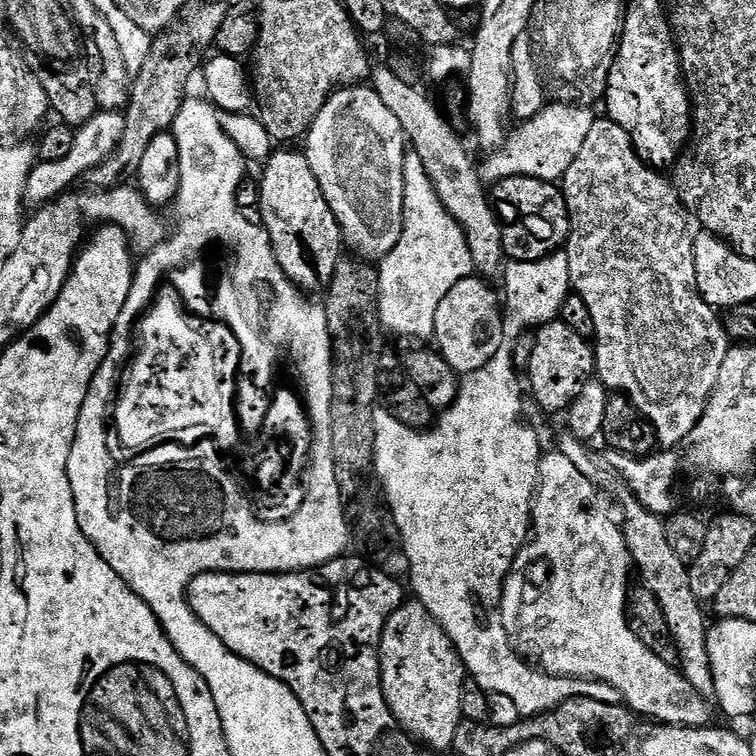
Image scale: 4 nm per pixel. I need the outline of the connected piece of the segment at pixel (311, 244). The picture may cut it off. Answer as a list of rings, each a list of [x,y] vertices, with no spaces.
[[[273,151],[272,155],[263,161],[262,168],[264,173],[258,176],[260,185],[258,215],[260,214],[259,219],[263,228],[269,234],[274,258],[285,272],[286,278],[296,284],[301,293],[323,293],[334,278],[334,266],[342,259],[342,237],[338,222],[334,218],[334,210],[330,210],[322,194],[322,186],[318,186],[318,178],[314,178],[314,170],[310,170],[310,162],[304,157],[303,151]]]

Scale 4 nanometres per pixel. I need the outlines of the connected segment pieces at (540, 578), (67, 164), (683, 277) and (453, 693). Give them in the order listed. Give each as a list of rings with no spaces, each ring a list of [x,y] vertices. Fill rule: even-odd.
[[[557,450],[545,451],[540,458],[540,481],[532,499],[532,527],[520,553],[512,559],[512,568],[504,577],[500,612],[510,620],[510,639],[525,657],[533,656],[535,663],[549,676],[570,679],[598,680],[614,686],[621,701],[641,717],[649,716],[664,726],[702,728],[709,723],[709,701],[698,694],[679,667],[671,668],[638,642],[628,625],[628,575],[634,572],[630,550],[626,546],[621,525],[612,517],[613,501],[595,488]]]
[[[97,111],[85,124],[75,129],[76,137],[70,154],[62,158],[62,162],[37,163],[28,174],[28,181],[24,186],[24,199],[29,205],[44,206],[55,200],[61,194],[67,193],[73,187],[76,179],[84,178],[92,168],[111,155],[118,146],[119,139],[125,129],[125,121],[120,112]]]
[[[598,118],[594,126],[590,126],[590,134],[582,145],[578,158],[566,170],[562,181],[562,191],[568,203],[568,213],[572,215],[572,229],[568,235],[566,251],[570,262],[571,291],[586,302],[590,314],[594,314],[594,351],[596,354],[596,371],[601,384],[616,394],[627,396],[632,405],[640,412],[644,419],[651,422],[655,428],[656,440],[661,449],[679,447],[681,441],[693,432],[694,426],[704,416],[705,406],[710,394],[718,382],[718,370],[722,370],[722,362],[726,362],[726,354],[730,347],[728,331],[724,328],[721,313],[710,307],[700,296],[698,282],[694,274],[694,242],[697,233],[694,228],[693,213],[684,205],[680,193],[671,183],[663,180],[661,173],[655,168],[648,167],[644,159],[637,154],[632,145],[630,134],[622,130],[614,121],[607,118]]]
[[[415,598],[405,599],[404,605],[398,610],[394,610],[390,614],[390,618],[386,622],[386,626],[382,630],[382,638],[380,639],[380,685],[384,691],[386,702],[390,706],[390,710],[394,714],[394,718],[399,722],[401,728],[412,737],[413,740],[419,742],[425,749],[433,748],[436,752],[448,752],[454,742],[454,734],[458,734],[458,726],[460,721],[464,719],[462,714],[462,690],[464,689],[464,681],[466,679],[466,669],[460,655],[457,654],[456,648],[450,642],[450,638],[446,634],[446,630],[442,630],[440,623],[434,618],[434,614],[430,614],[430,610],[426,610],[426,606],[422,606],[420,601]]]

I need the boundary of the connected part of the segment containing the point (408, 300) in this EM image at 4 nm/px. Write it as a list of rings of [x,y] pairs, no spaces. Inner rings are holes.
[[[413,154],[407,155],[403,166],[403,206],[404,229],[402,238],[398,238],[398,246],[390,250],[384,260],[379,261],[380,273],[380,322],[396,336],[413,336],[416,340],[435,337],[434,318],[438,314],[438,306],[458,282],[473,275],[474,267],[470,254],[470,246],[464,237],[460,224],[450,213],[444,211],[443,202],[429,179],[422,162]]]

